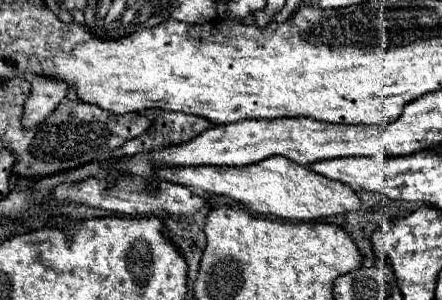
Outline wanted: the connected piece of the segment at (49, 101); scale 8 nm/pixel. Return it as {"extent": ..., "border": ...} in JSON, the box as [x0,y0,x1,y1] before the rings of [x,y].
{"extent":[22,75,68,127],"border":[[[34,75],[30,97],[24,103],[22,127],[38,127],[66,97],[68,85],[64,79],[54,79],[50,75]]]}

